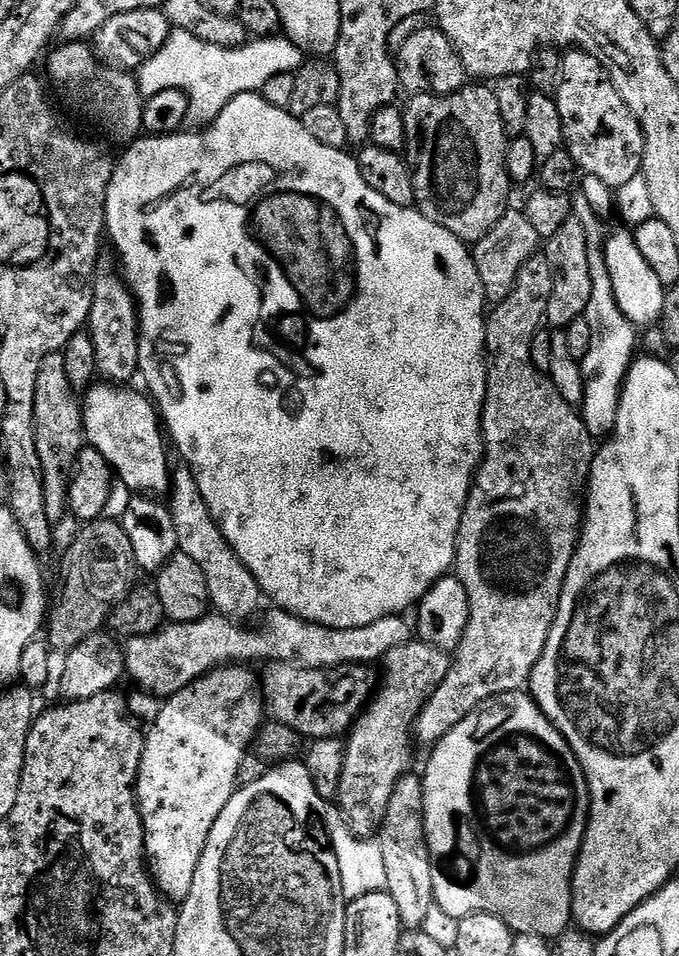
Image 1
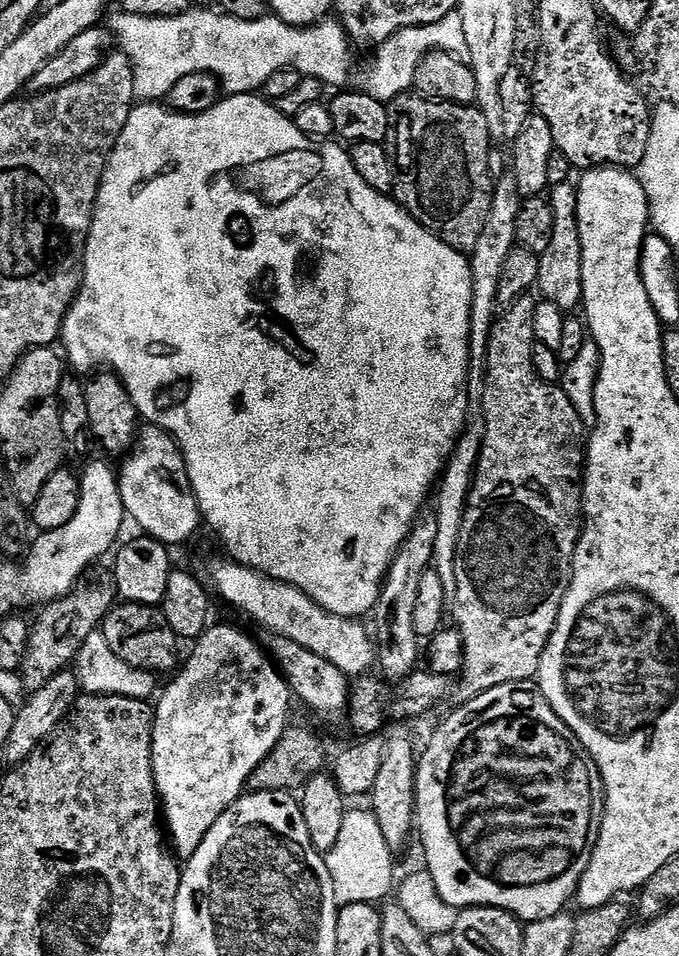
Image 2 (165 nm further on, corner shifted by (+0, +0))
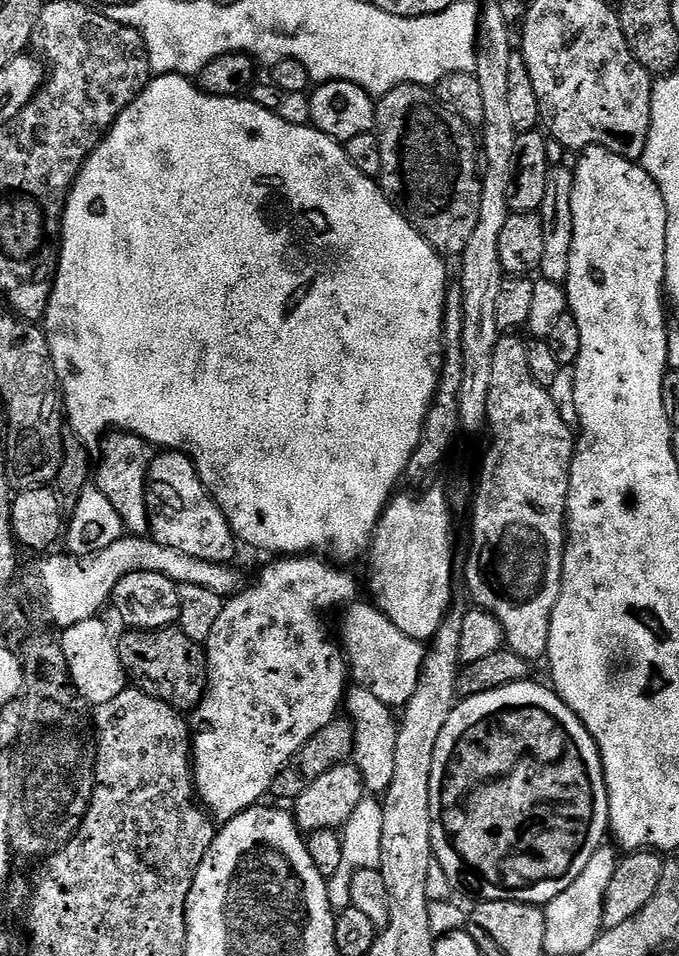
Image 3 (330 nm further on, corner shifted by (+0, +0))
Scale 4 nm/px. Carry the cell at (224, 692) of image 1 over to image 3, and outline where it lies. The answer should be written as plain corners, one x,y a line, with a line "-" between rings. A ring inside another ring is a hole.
301,554
298,556
286,556
276,558
273,564
268,564
256,576
252,585
241,587
235,596
225,599
222,614
218,614
218,622
214,622
214,630
210,630
210,638
206,641
206,687
204,695
200,697
190,716
190,739
192,741
192,779
194,781
194,792
199,803
206,809
207,815
213,821
227,822
242,814
248,808
257,807
265,795
269,795
274,778
290,762
290,758
299,748
318,730
322,730
332,720
337,719
342,705
345,703
346,685
350,680
350,669
346,663
346,657
338,647
335,639
328,640
328,632
320,625
320,612
328,612
331,608
337,610
353,603
356,596
356,580
347,572
347,567
337,566
327,559
316,554

